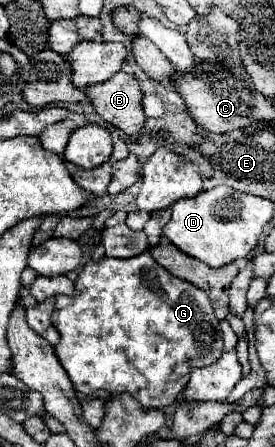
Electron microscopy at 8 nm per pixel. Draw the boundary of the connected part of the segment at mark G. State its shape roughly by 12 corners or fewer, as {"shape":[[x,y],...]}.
{"shape":[[149,251],[55,295],[75,391],[167,407],[223,333]]}

